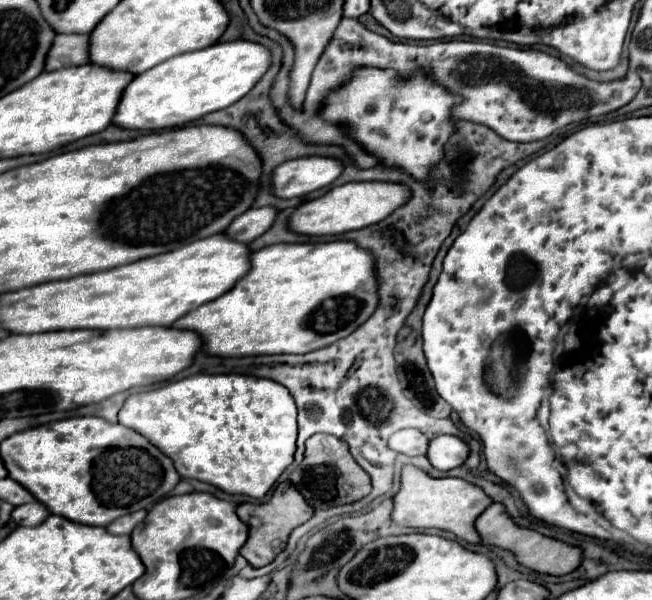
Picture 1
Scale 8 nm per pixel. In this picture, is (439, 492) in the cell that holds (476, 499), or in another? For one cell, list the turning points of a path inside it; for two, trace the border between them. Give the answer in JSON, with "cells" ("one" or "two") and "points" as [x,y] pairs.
{"cells":"one","points":[[458,496]]}

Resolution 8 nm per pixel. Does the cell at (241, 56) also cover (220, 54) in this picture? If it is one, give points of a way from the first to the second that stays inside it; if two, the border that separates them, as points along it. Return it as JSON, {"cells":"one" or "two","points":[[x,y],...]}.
{"cells":"one","points":[[233,53]]}

